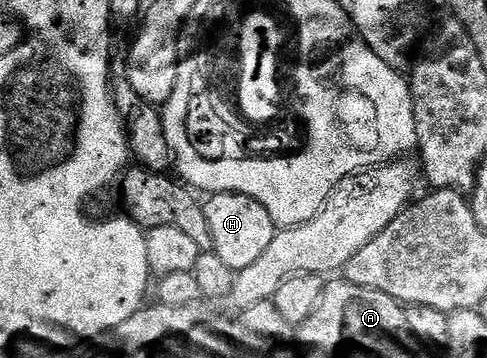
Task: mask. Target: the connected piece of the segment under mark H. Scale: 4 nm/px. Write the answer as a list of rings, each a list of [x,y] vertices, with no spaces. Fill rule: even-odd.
[[[222,192],[207,195],[203,203],[206,224],[210,224],[211,253],[216,254],[226,268],[233,272],[246,268],[254,264],[254,260],[258,260],[266,248],[270,248],[270,240],[274,240],[278,227],[270,212],[266,212],[258,200],[234,192]]]

